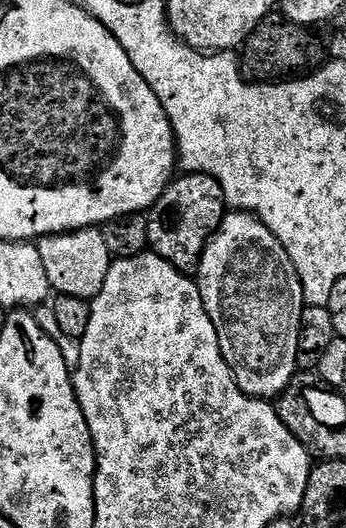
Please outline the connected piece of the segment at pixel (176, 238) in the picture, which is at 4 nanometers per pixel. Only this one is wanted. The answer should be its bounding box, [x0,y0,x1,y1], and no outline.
[146,173,227,275]

